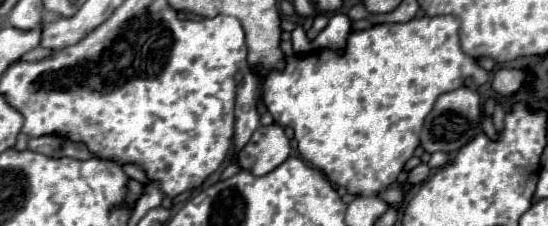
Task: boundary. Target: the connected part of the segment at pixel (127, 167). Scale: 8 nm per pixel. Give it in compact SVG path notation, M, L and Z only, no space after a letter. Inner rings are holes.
M123 164L121 168L123 168L123 172L127 176L131 176L131 178L135 178L139 182L147 182L147 174L145 174L145 170L141 166L137 166L137 164Z

